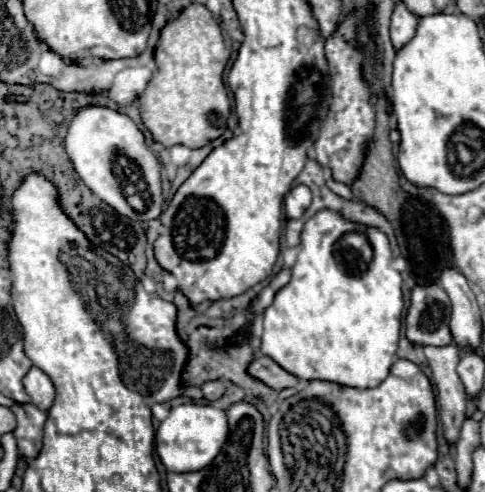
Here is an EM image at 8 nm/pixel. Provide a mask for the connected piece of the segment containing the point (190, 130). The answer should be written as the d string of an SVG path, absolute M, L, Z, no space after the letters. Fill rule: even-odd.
M189 5L175 21L161 29L161 39L155 49L157 69L137 99L141 121L157 143L199 149L225 133L231 103L223 85L223 71L229 55L231 49L225 45L221 23L205 5Z

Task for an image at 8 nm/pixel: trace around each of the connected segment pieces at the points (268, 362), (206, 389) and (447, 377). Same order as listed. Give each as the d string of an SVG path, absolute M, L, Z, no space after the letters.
M261 355L257 357L251 365L249 365L249 373L263 381L265 385L269 385L271 389L275 391L281 391L281 389L287 389L287 387L295 387L299 383L299 379L295 375L291 375L289 371L285 371L281 365L277 365L271 357L267 355Z
M205 381L205 385L201 385L201 391L203 391L205 399L215 401L225 393L225 385L223 385L223 381Z
M451 343L443 347L425 345L423 351L429 361L433 381L439 393L439 419L443 421L445 439L453 447L457 443L467 411L467 393L455 371L459 361L459 349Z

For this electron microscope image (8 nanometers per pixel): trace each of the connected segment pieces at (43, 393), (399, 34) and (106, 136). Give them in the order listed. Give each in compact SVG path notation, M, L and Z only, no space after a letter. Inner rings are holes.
M31 367L29 373L23 377L23 387L31 397L31 403L37 405L41 411L47 411L55 399L55 389L51 379L39 369Z
M399 1L395 5L393 15L391 15L391 41L393 41L395 49L399 49L401 45L405 45L413 37L413 33L417 29L417 21L419 21L419 17L413 15L405 7L403 1Z
M87 105L87 107L77 109L77 113L73 113L73 119L71 119L69 129L67 129L65 149L67 149L67 155L69 155L75 171L83 179L83 183L89 189L93 189L93 193L97 193L97 197L101 197L101 201L105 201L107 205L117 209L117 213L121 213L121 215L125 215L129 219L135 219L135 221L155 219L155 217L161 215L161 209L163 209L161 207L163 205L163 199L161 199L161 165L159 165L159 159L155 157L155 153L147 147L145 135L131 121L129 115L119 113L115 109L109 109L109 107L103 107L103 105ZM115 151L125 153L129 159L133 159L139 165L139 169L141 169L141 173L145 177L149 195L151 195L151 203L153 203L151 209L145 209L143 213L137 213L127 203L127 199L123 197L121 187L119 187L119 183L117 183L117 179L115 179L115 175L111 171Z

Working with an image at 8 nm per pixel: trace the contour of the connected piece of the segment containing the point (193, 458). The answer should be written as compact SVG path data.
M185 403L185 405L173 407L169 417L161 421L155 435L155 449L161 463L167 467L167 471L173 471L173 473L199 471L217 457L217 453L221 451L221 445L227 439L227 433L229 429L227 429L225 411L213 405Z

